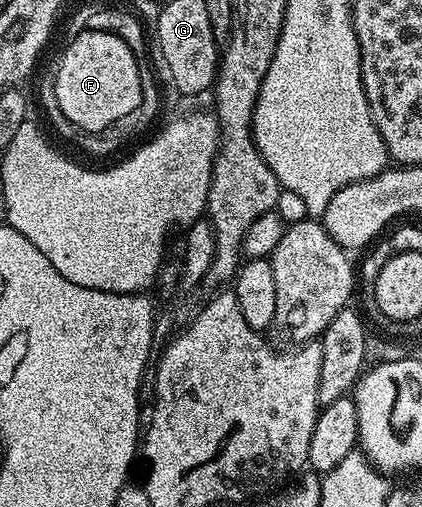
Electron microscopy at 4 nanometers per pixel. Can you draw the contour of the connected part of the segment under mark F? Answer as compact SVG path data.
M80 31L78 37L62 52L62 61L58 70L53 73L56 99L65 118L72 122L83 133L101 133L115 127L125 116L134 115L136 106L142 101L140 70L138 57L128 50L128 46L116 34L111 32Z

